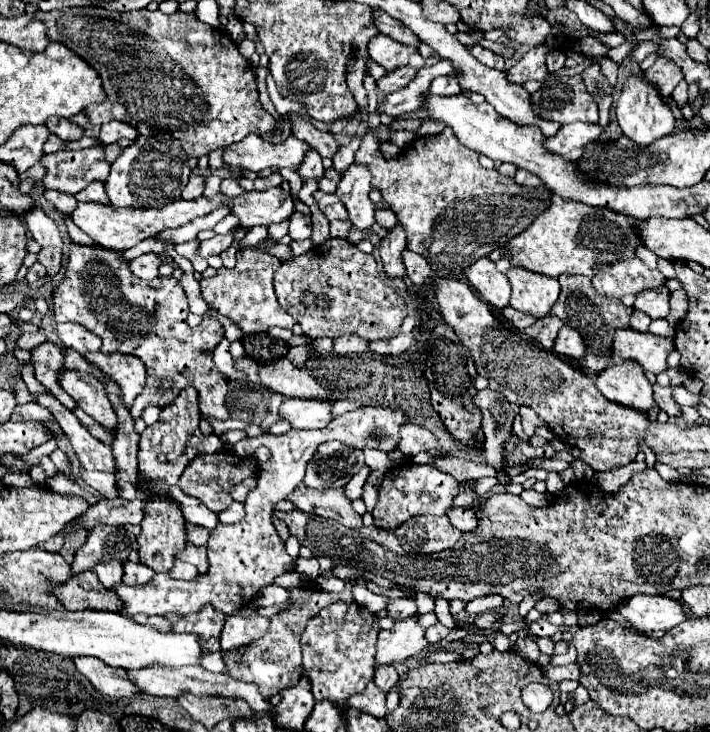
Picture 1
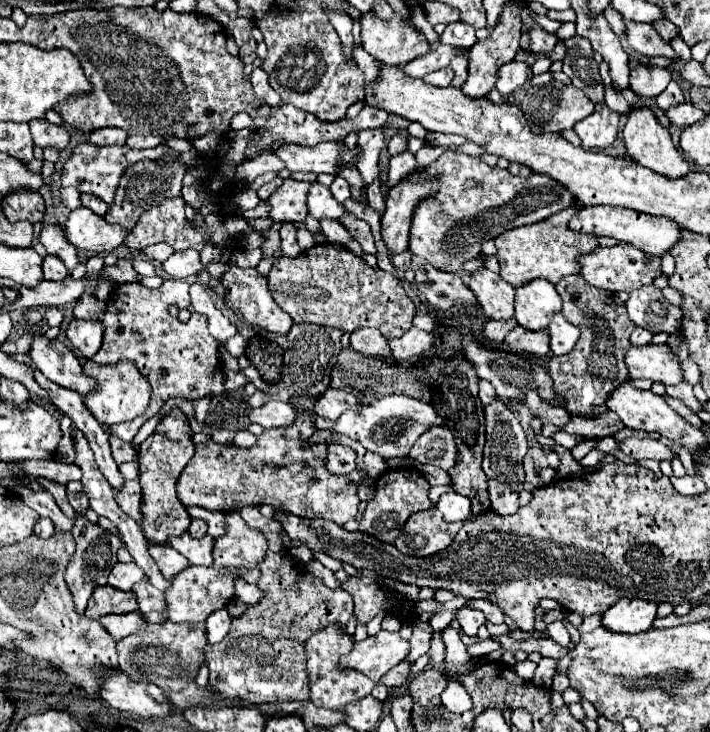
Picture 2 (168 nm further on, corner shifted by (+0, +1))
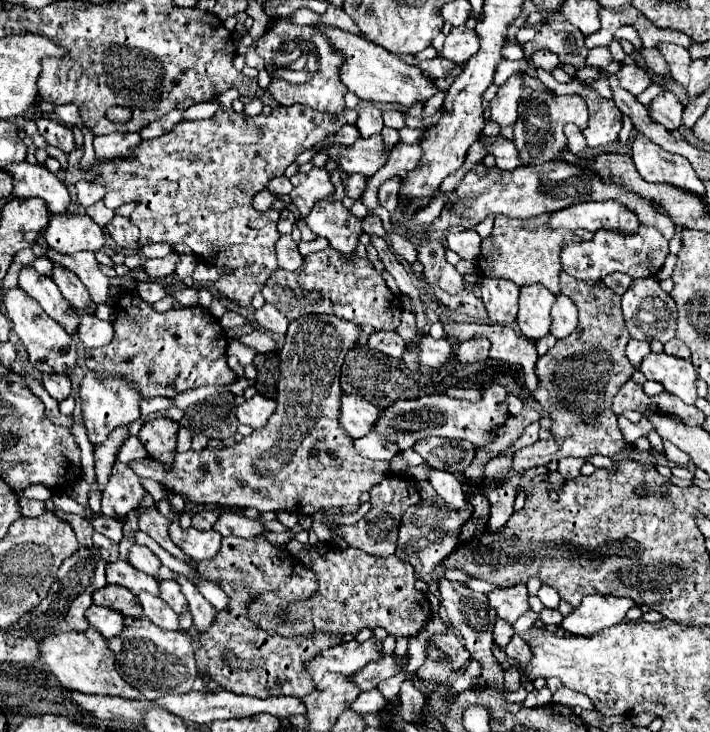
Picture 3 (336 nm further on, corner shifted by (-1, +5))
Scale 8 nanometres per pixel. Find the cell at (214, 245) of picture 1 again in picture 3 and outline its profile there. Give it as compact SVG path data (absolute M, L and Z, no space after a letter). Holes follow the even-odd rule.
M172 250L168 256L164 258L156 258L156 260L146 260L144 262L144 270L152 276L152 278L168 278L174 274L176 264L180 262L180 252Z

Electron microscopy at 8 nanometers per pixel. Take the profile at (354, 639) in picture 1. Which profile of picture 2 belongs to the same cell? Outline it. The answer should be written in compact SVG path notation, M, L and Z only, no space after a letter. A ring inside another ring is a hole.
M327 626L323 632L317 632L313 638L307 640L307 672L309 672L309 688L311 688L311 702L321 708L329 710L343 710L349 702L361 700L369 696L375 688L375 682L365 678L365 674L355 670L343 670L337 666L341 654L347 654L353 648L349 634L337 630L335 626Z

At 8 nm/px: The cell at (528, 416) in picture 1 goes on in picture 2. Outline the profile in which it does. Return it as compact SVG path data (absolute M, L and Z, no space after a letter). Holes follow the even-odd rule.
M531 388L527 392L527 408L533 412L533 416L539 416L541 422L551 422L551 424L557 424L557 426L563 426L571 418L563 408L549 406L547 402L543 402L535 388Z

